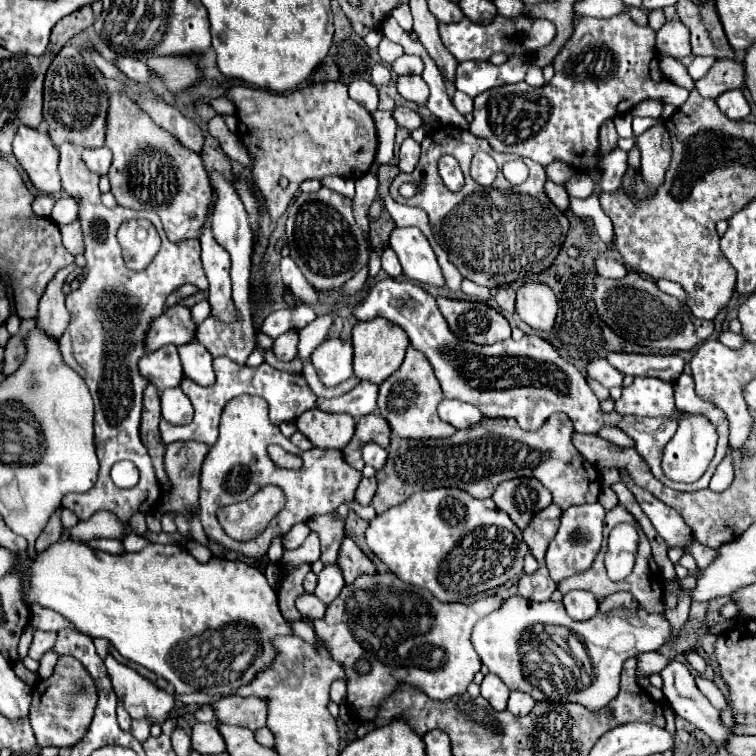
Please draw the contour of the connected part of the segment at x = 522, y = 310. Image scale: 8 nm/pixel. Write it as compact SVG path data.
M528 280L522 288L518 288L516 314L530 328L550 332L558 314L558 300L546 284Z

